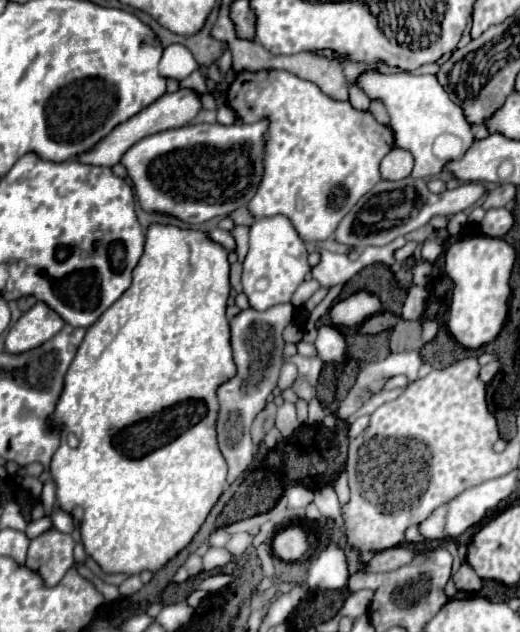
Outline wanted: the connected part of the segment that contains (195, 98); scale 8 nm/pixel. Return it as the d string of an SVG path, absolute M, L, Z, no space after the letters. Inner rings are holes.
M181 88L173 94L163 94L157 102L153 102L151 106L147 106L145 110L135 114L131 120L119 124L119 128L115 128L115 132L105 136L91 152L87 152L87 156L79 156L77 160L85 162L85 164L113 166L123 158L123 152L127 152L127 148L131 148L131 144L139 142L143 136L151 136L151 134L163 132L167 128L181 128L183 124L189 124L199 112L201 112L201 94L197 90Z

